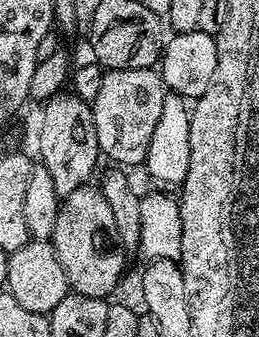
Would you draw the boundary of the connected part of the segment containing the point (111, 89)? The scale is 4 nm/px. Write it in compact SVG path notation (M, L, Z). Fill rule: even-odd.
M107 69L100 79L100 91L93 99L96 139L101 156L118 167L145 166L148 143L160 119L167 95L162 74L153 69Z

